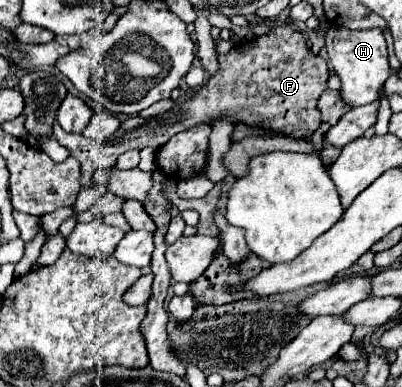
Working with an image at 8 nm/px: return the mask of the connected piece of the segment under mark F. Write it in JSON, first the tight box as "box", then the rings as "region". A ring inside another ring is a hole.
{"box":[53,25,327,187],"region":[[[285,25],[285,27],[275,27],[271,33],[267,35],[261,35],[261,37],[255,37],[253,41],[243,41],[239,45],[233,47],[231,53],[227,55],[221,55],[219,57],[219,73],[215,77],[211,77],[207,81],[207,85],[199,87],[197,91],[197,97],[193,97],[191,101],[183,103],[183,105],[177,105],[175,109],[159,115],[159,117],[151,117],[151,119],[143,119],[139,115],[135,117],[127,117],[123,123],[121,123],[121,129],[105,139],[105,141],[97,141],[97,139],[89,139],[85,135],[73,135],[73,133],[65,133],[61,129],[61,125],[55,120],[53,123],[53,135],[57,137],[57,141],[67,147],[70,155],[75,157],[81,164],[83,169],[83,179],[81,179],[81,185],[87,187],[93,179],[93,171],[97,169],[103,169],[103,167],[109,167],[109,165],[115,165],[117,157],[129,149],[143,149],[143,147],[161,147],[163,143],[167,143],[175,133],[181,133],[181,131],[187,131],[189,127],[195,127],[197,123],[209,123],[211,119],[217,119],[221,115],[229,117],[233,123],[237,121],[243,121],[247,125],[255,125],[255,127],[265,127],[265,129],[271,129],[275,133],[283,133],[283,135],[289,135],[289,137],[295,137],[295,139],[309,139],[311,133],[321,125],[321,115],[319,115],[319,109],[317,109],[317,99],[319,95],[323,93],[323,89],[327,87],[327,65],[321,57],[313,55],[309,49],[307,49],[307,43],[303,39],[303,35],[299,31],[295,31],[293,27]]]}

